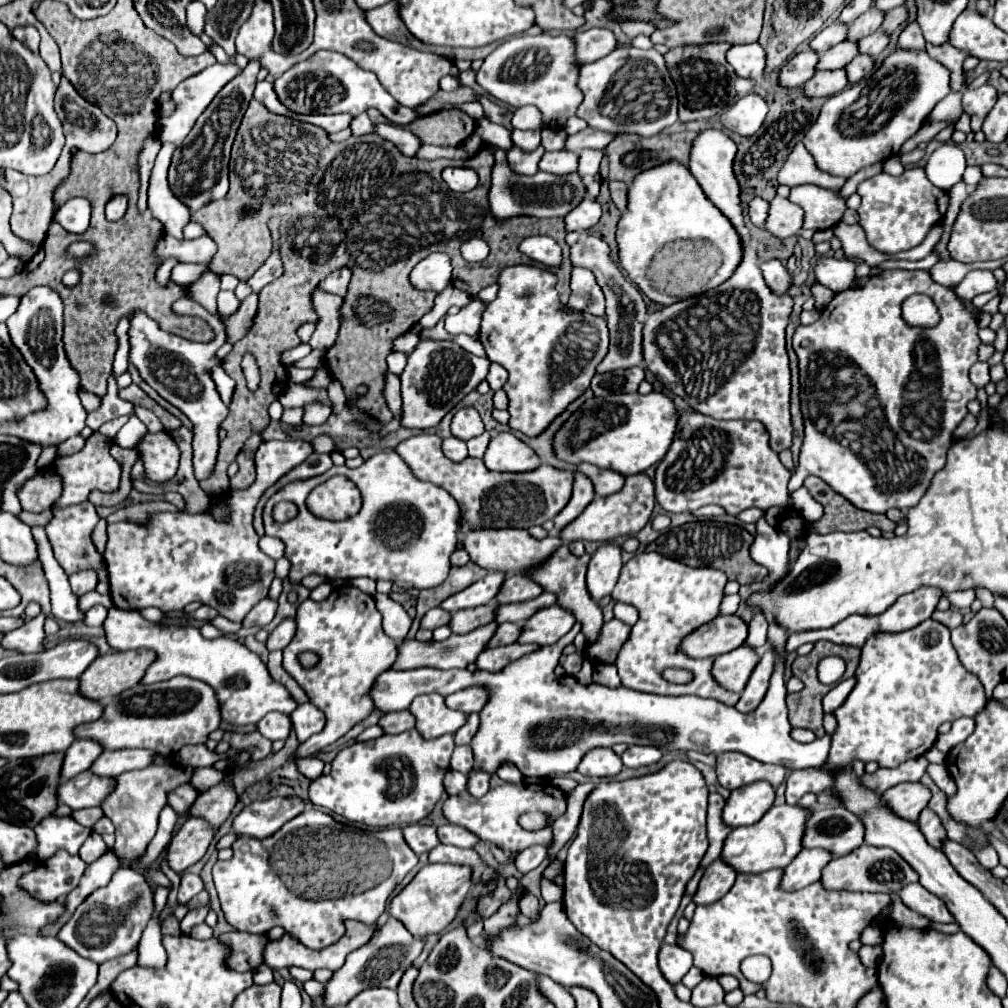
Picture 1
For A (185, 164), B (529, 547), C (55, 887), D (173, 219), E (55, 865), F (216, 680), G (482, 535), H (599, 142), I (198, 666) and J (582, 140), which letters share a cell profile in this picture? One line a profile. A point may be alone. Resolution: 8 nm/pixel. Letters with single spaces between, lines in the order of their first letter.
A
B G
C E
D
F I
H J

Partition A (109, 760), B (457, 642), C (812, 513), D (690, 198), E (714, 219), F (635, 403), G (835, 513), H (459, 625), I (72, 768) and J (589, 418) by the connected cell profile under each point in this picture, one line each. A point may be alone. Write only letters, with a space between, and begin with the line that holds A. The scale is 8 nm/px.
A
B
C
D E
F J
G
H
I

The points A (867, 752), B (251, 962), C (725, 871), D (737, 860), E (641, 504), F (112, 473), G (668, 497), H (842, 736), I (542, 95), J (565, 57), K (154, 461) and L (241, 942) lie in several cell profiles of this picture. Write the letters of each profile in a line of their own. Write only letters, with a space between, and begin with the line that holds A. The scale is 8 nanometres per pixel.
A H
B L
C
D
E
F
G
I J
K

